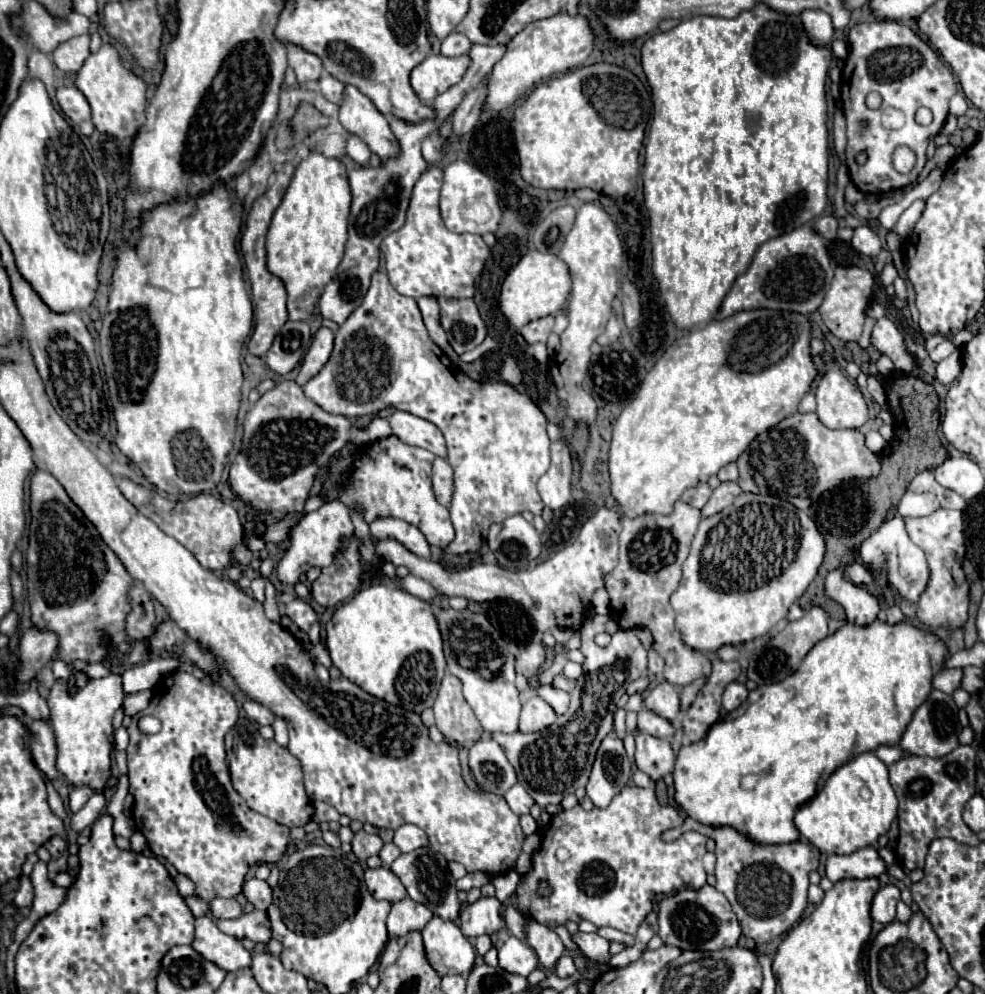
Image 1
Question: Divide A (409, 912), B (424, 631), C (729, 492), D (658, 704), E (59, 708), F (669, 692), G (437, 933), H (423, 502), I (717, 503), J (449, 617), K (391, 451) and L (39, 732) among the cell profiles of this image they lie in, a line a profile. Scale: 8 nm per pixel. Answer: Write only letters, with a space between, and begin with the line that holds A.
A
B
C I
D F
E
G
H K
J
L

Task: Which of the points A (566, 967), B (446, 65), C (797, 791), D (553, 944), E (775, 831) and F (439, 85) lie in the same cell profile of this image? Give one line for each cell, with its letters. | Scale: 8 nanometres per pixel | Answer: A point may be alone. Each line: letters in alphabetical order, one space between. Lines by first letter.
A
B F
C E
D

